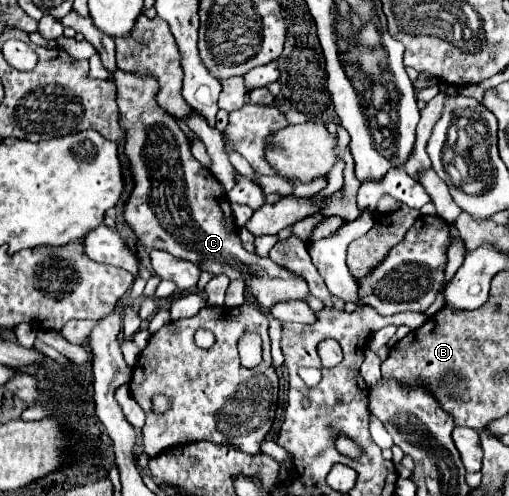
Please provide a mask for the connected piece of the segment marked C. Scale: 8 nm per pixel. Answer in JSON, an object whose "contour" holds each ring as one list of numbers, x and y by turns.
{"contour":[[115,72,115,82,117,82,117,104,121,110,121,124,123,130,127,132,125,136,125,156,131,164,133,170,133,180,135,188,125,204,125,220,137,234,143,246,147,248,157,248,165,250,177,258,195,262,201,270,213,272,213,274,227,274,231,280,245,280,247,286,251,288,253,296,261,304,263,312,269,312,271,304,279,300,301,300,305,298,307,292,307,282,303,278,293,278,285,268,277,266,269,258,257,258,255,254,247,252,241,246,239,234,237,234,237,224,233,218,231,204,227,200,225,188,217,182,217,178,195,160,195,156,189,150,189,138,183,134,179,128,177,120,167,114,155,100,159,92,159,82,151,74,137,74,137,72]]}

